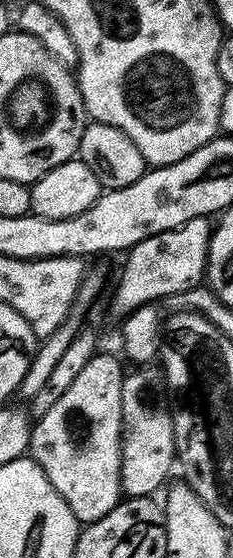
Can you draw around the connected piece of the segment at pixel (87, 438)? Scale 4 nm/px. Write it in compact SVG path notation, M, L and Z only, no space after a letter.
M98 351L79 371L75 383L67 387L67 392L59 398L59 403L47 411L47 415L36 418L29 435L28 456L37 462L37 466L47 475L51 487L71 507L78 522L88 523L103 519L107 511L116 507L122 500L121 491L121 396L125 373L121 365L109 353Z

